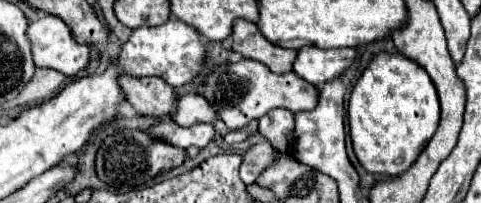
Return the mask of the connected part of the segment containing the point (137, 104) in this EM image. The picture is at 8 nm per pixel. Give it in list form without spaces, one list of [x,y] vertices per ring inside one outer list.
[[[121,76],[121,88],[127,96],[127,102],[141,116],[169,118],[175,112],[177,94],[165,80],[159,78],[129,78]]]

